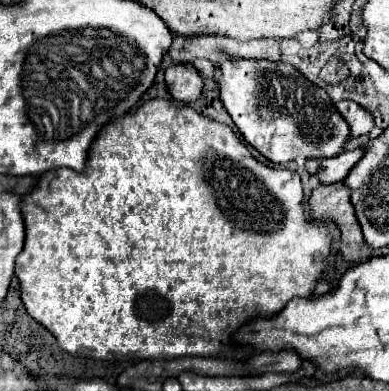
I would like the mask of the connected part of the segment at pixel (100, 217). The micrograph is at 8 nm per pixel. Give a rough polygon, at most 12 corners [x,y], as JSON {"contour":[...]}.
{"contour":[[192,107],[22,197],[70,355],[214,357],[314,295],[300,175]]}

